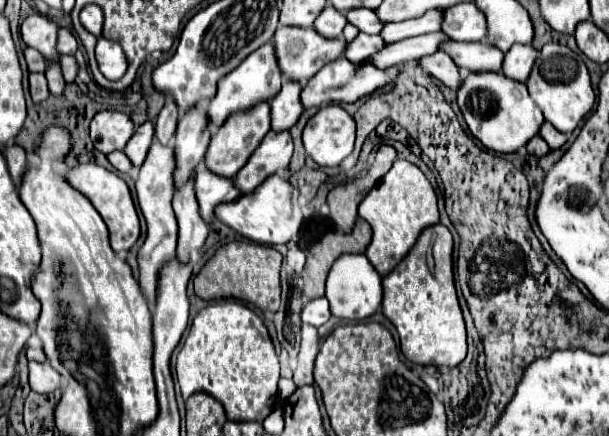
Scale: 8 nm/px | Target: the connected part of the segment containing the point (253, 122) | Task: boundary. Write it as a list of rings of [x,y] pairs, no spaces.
[[[259,103],[249,111],[243,113],[235,113],[231,115],[219,129],[217,133],[211,137],[209,149],[205,153],[205,167],[209,167],[209,171],[221,175],[221,177],[235,177],[237,171],[247,163],[247,159],[253,155],[255,147],[259,147],[261,139],[267,135],[269,131],[269,103]]]

